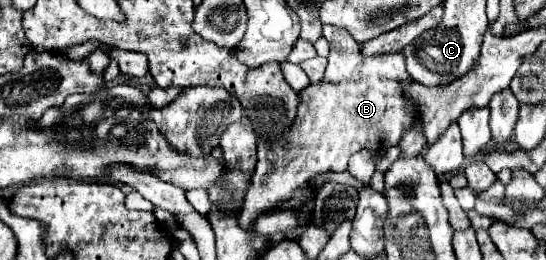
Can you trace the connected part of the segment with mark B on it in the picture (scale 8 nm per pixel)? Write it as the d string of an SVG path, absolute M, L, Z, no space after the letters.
M323 25L323 37L331 43L327 71L321 83L311 83L303 91L299 91L301 107L297 107L297 115L289 131L283 133L283 139L287 145L273 147L273 143L261 141L257 147L257 167L253 171L253 187L245 195L245 203L239 215L239 225L243 229L249 229L257 215L275 211L281 201L289 199L291 193L297 187L305 185L313 175L323 171L345 171L347 161L353 153L361 149L383 151L391 145L397 145L401 141L405 127L409 127L417 115L417 107L413 107L413 103L405 99L405 91L403 91L403 83L413 81L409 79L409 73L405 71L405 55L383 53L383 55L373 55L365 59L361 43L355 43L349 31L341 27L333 27L333 25Z

